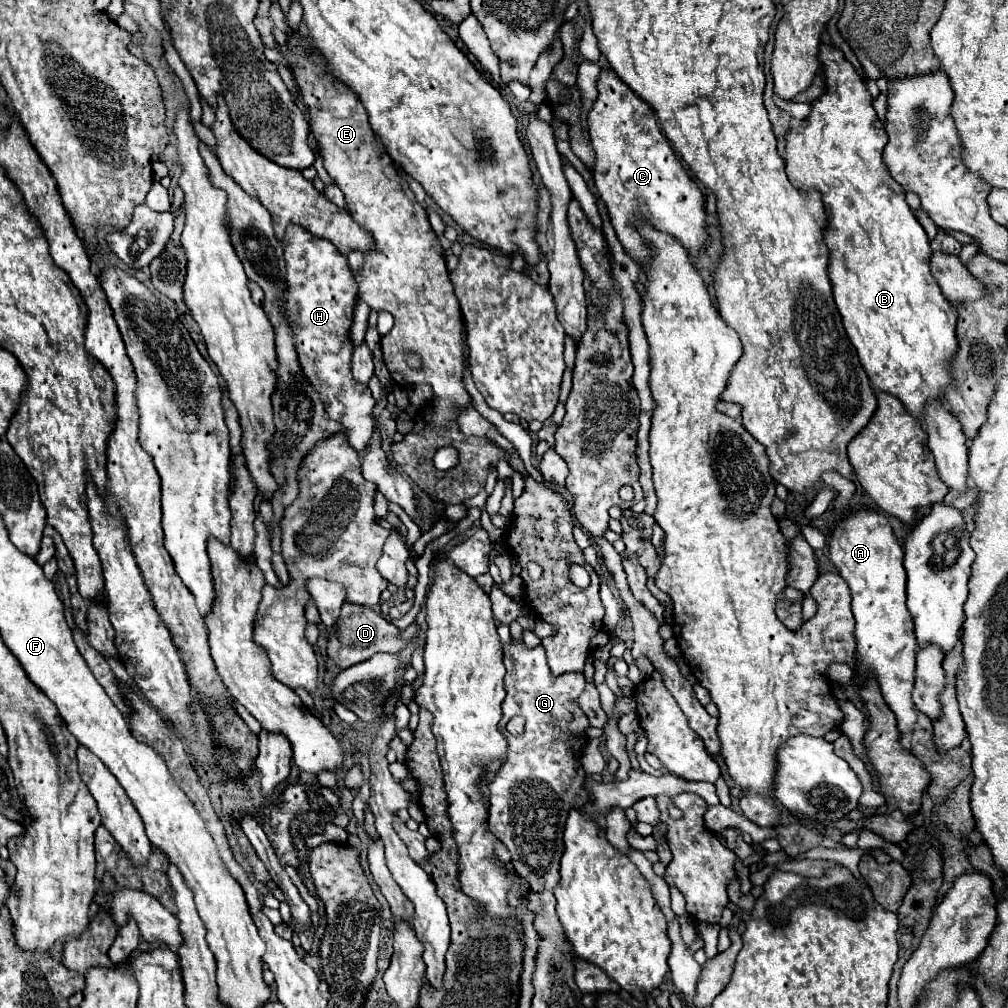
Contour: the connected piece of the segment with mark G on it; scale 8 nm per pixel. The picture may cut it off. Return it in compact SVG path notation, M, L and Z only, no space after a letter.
M509 642L505 646L505 668L507 698L503 702L503 720L499 722L499 730L503 732L505 724L517 714L521 714L527 724L521 736L505 734L509 742L507 760L489 784L489 828L509 848L511 866L523 880L529 882L531 892L541 892L543 888L553 890L559 884L559 860L563 856L563 830L567 814L571 808L575 808L575 804L579 804L579 796L585 796L585 790L581 790L585 780L581 756L587 746L585 728L589 726L589 720L577 704L577 698L583 694L587 682L581 672L553 676L551 668L547 666L545 650L541 646L529 650L523 646L523 642Z

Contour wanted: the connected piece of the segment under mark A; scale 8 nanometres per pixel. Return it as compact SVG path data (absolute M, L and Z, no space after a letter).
M861 510L851 514L849 518L841 520L835 532L829 540L831 550L831 562L837 566L839 574L845 578L845 582L851 588L853 596L853 616L855 616L855 674L857 676L873 676L881 688L881 694L887 702L887 706L895 712L899 722L901 736L911 734L917 724L917 712L913 706L913 684L915 684L915 656L917 656L917 642L913 632L913 620L905 606L905 582L907 574L903 568L903 550L893 536L893 530L889 526L889 520L881 514L875 514L871 510Z

